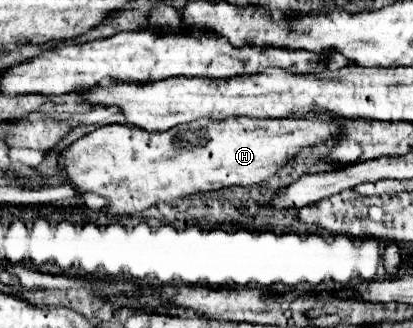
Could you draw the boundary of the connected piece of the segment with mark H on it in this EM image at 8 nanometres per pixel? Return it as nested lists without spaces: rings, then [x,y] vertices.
[[[195,120],[191,124],[175,126],[167,132],[149,132],[129,124],[109,124],[79,138],[69,150],[61,152],[59,164],[67,180],[79,194],[95,192],[109,200],[105,212],[135,214],[143,212],[157,202],[173,202],[183,196],[221,190],[227,186],[253,186],[277,174],[285,164],[301,154],[307,146],[317,146],[341,136],[343,126],[331,120]]]

